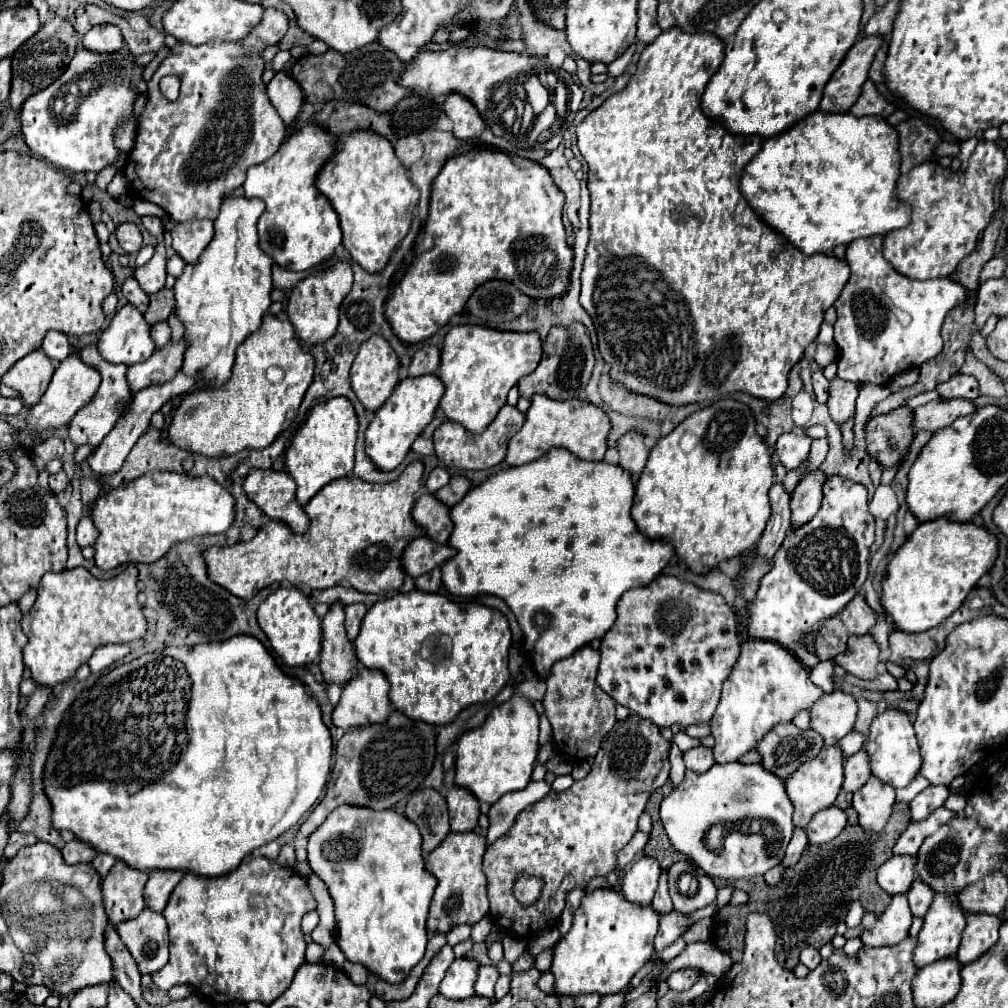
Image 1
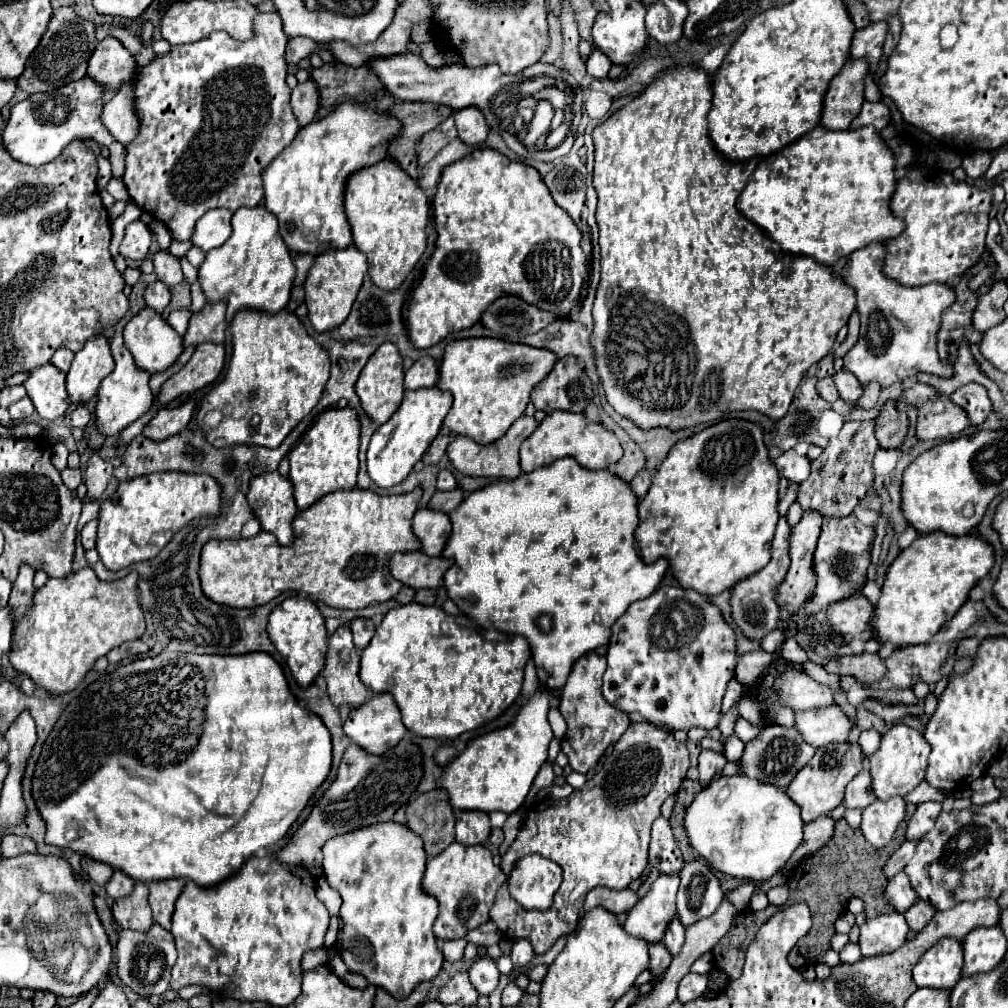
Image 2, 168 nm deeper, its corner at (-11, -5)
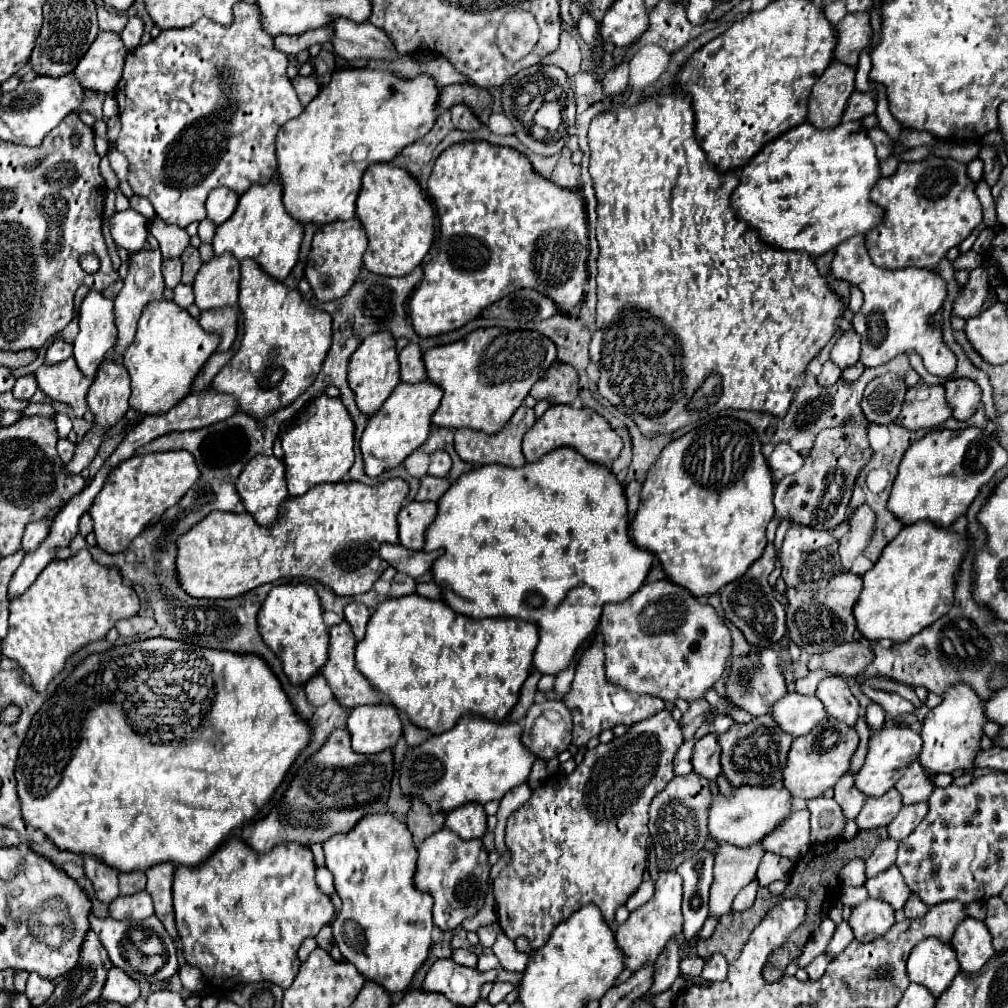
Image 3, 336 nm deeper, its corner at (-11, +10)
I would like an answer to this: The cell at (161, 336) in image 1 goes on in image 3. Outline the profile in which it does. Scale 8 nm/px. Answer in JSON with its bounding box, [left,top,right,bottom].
[174,283,194,309]

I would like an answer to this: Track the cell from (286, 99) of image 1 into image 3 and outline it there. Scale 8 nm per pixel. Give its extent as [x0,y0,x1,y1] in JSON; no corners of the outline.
[292,75,320,107]

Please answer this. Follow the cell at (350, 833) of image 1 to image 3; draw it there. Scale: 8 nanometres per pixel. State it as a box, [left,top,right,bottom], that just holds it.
[324,813,432,993]

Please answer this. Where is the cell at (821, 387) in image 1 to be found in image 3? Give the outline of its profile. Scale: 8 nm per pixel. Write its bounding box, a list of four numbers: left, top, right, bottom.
[816,361,842,387]

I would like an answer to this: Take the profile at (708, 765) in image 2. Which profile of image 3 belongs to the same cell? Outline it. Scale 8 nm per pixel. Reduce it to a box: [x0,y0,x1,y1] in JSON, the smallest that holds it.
[692,733,722,781]

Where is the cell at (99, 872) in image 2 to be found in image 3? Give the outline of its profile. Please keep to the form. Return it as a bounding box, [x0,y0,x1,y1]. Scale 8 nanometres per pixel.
[84,855,118,903]

